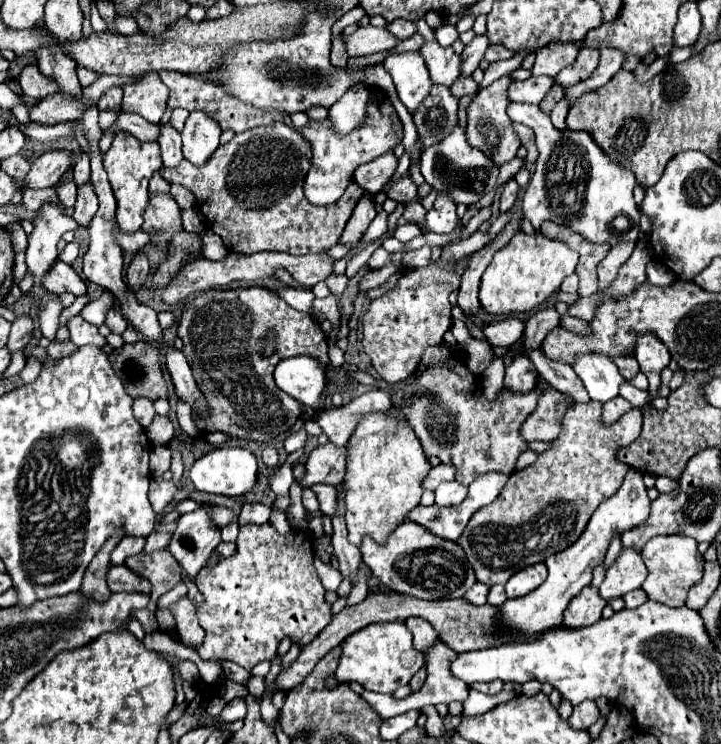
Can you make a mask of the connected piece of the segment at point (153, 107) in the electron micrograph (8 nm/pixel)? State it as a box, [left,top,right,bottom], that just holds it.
[124,71,168,123]

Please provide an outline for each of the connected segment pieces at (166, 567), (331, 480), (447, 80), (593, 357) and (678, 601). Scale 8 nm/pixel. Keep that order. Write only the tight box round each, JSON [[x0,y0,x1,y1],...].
[[126,549,182,613],[300,443,346,487],[416,19,460,87],[574,353,624,403],[642,535,704,607]]

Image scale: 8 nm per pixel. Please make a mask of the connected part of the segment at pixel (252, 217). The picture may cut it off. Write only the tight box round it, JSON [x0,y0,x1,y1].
[160,123,364,255]

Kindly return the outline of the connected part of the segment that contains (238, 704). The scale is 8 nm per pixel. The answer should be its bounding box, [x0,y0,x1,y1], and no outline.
[220,699,246,723]

